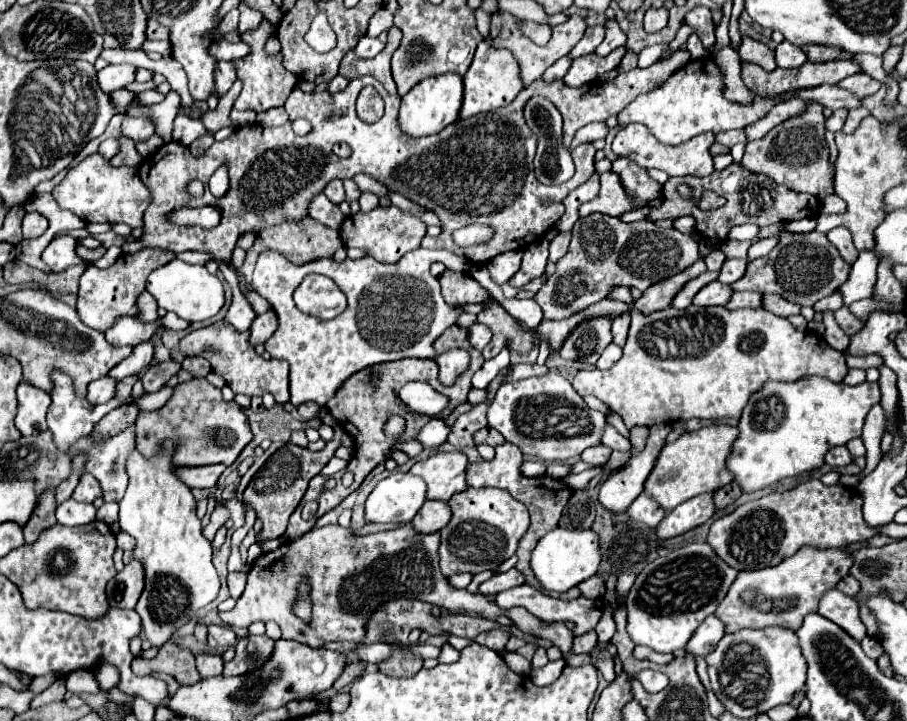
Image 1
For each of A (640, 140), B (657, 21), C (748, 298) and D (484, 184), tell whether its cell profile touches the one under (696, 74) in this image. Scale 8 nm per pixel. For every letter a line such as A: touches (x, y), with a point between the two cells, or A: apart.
A: touches (665, 142)
B: apart
C: apart
D: touches (656, 87)

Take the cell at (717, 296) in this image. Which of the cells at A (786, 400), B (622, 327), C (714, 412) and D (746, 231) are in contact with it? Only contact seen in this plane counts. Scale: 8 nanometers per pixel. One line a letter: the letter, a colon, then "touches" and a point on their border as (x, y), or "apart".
A: apart
B: apart
C: touches (707, 306)
D: apart

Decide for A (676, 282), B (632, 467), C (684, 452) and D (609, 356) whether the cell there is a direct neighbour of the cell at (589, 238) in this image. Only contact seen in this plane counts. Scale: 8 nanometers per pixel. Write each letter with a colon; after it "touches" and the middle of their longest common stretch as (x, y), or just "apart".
A: touches (672, 275)
B: apart
C: apart
D: apart

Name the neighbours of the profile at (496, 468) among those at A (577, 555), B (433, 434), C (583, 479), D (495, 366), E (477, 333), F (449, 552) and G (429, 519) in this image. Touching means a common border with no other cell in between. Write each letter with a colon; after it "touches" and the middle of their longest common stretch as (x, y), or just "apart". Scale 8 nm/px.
A: touches (531, 554)
B: apart
C: touches (565, 484)
D: apart
E: apart
F: touches (516, 500)
G: apart

